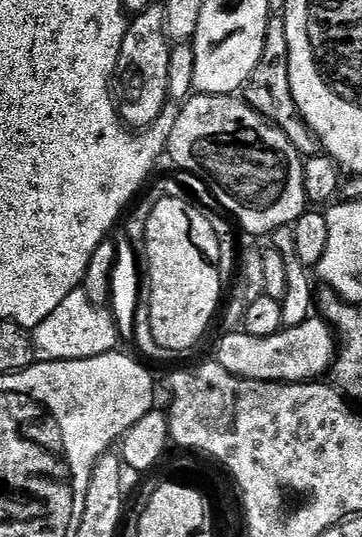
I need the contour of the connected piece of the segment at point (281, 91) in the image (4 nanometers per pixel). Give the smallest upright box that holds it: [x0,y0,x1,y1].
[244,18,320,157]

